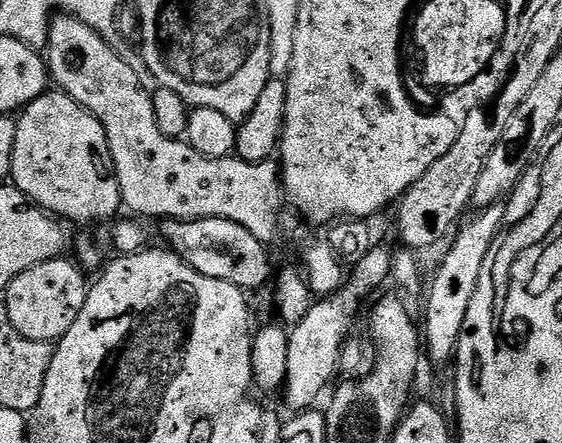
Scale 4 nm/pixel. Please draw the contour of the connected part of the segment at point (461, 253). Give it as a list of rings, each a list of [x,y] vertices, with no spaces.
[[[501,206],[488,207],[479,210],[477,214],[475,219],[467,218],[457,228],[453,236],[454,244],[447,249],[446,256],[443,257],[442,264],[434,275],[434,280],[431,283],[429,280],[428,283],[430,296],[426,299],[424,351],[425,354],[426,351],[430,354],[430,359],[434,363],[448,362],[449,364],[455,358],[464,329],[464,317],[468,317],[468,305],[472,305],[476,285],[480,285],[480,269],[484,269],[484,257],[488,257],[488,249],[492,249],[492,241],[498,235],[498,230],[502,228],[504,211]]]

